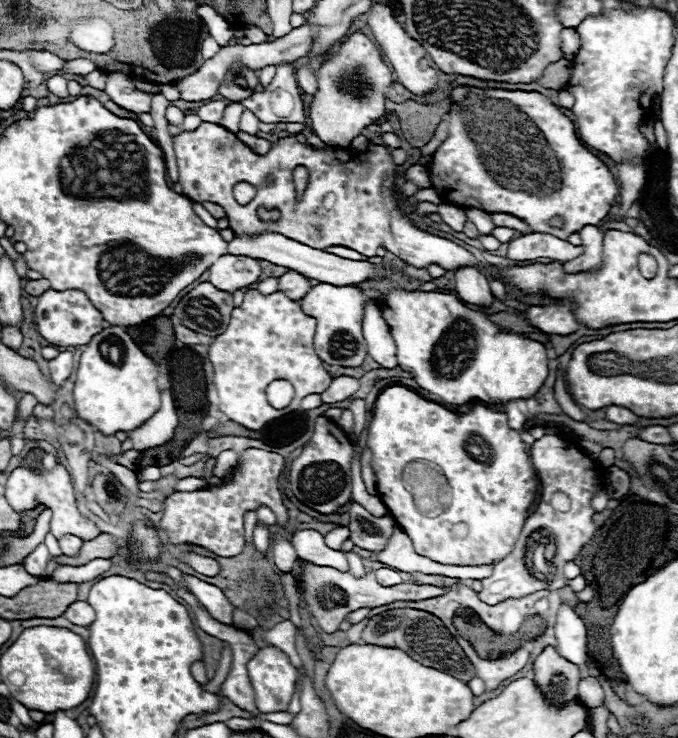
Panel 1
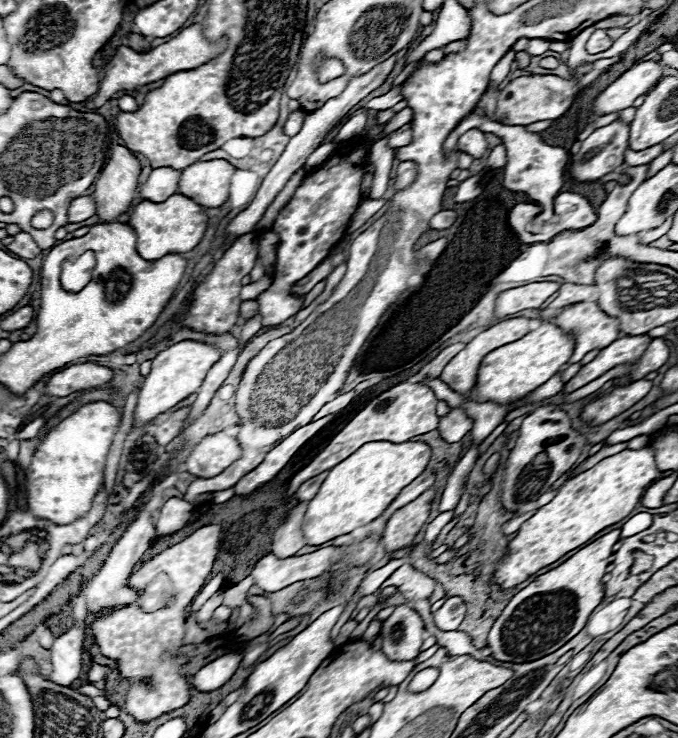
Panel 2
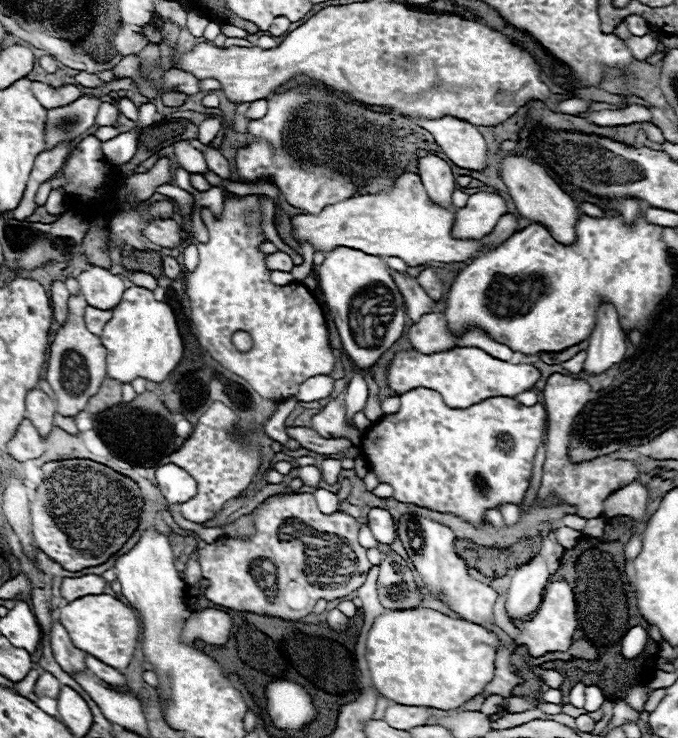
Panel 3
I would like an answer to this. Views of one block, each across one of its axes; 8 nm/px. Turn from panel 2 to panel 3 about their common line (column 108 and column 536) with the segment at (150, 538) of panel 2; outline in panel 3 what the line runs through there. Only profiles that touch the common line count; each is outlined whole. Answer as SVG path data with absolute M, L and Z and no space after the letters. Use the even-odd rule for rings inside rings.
M536 554L530 562L518 566L512 574L508 602L512 608L512 618L524 618L532 614L544 596L544 588L550 582L550 572L542 554Z

